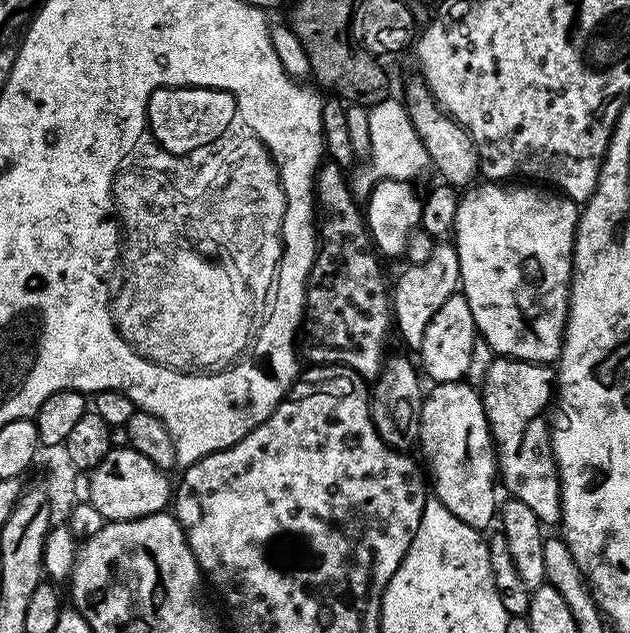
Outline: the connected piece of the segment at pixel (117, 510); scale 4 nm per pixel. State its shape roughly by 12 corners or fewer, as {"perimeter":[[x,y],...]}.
{"perimeter":[[131,447],[89,476],[106,522],[165,512],[169,475]]}

